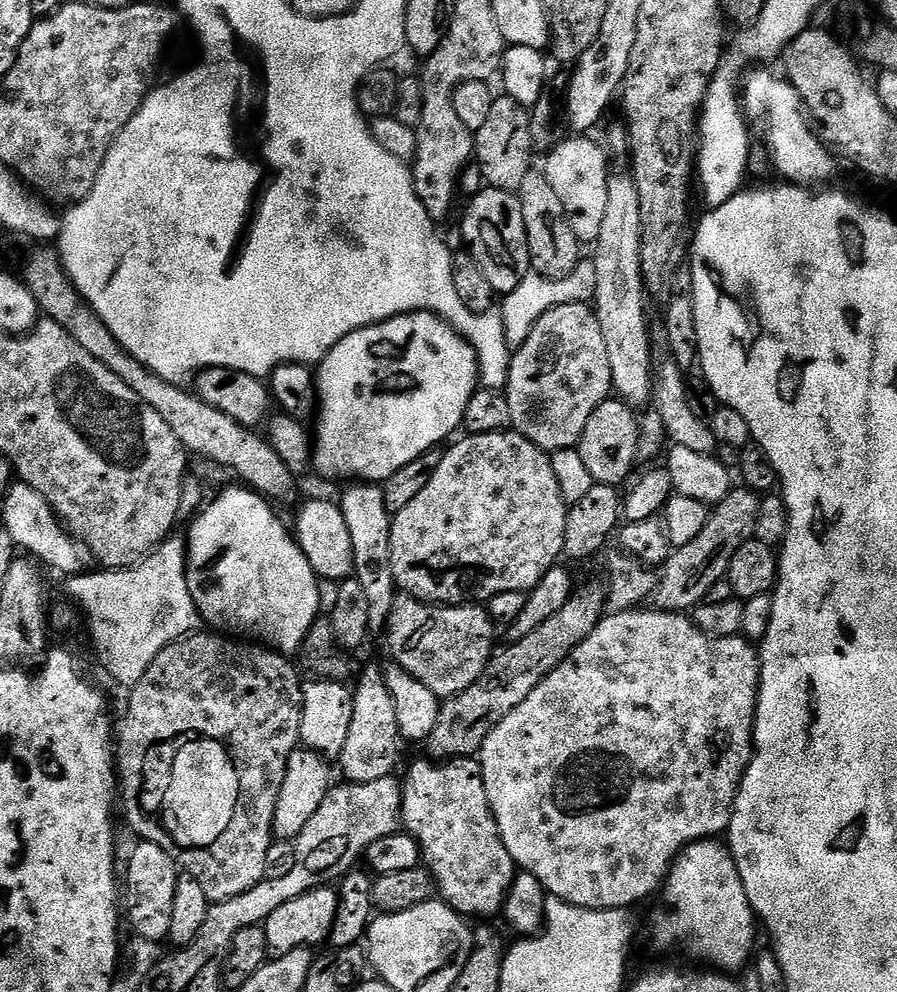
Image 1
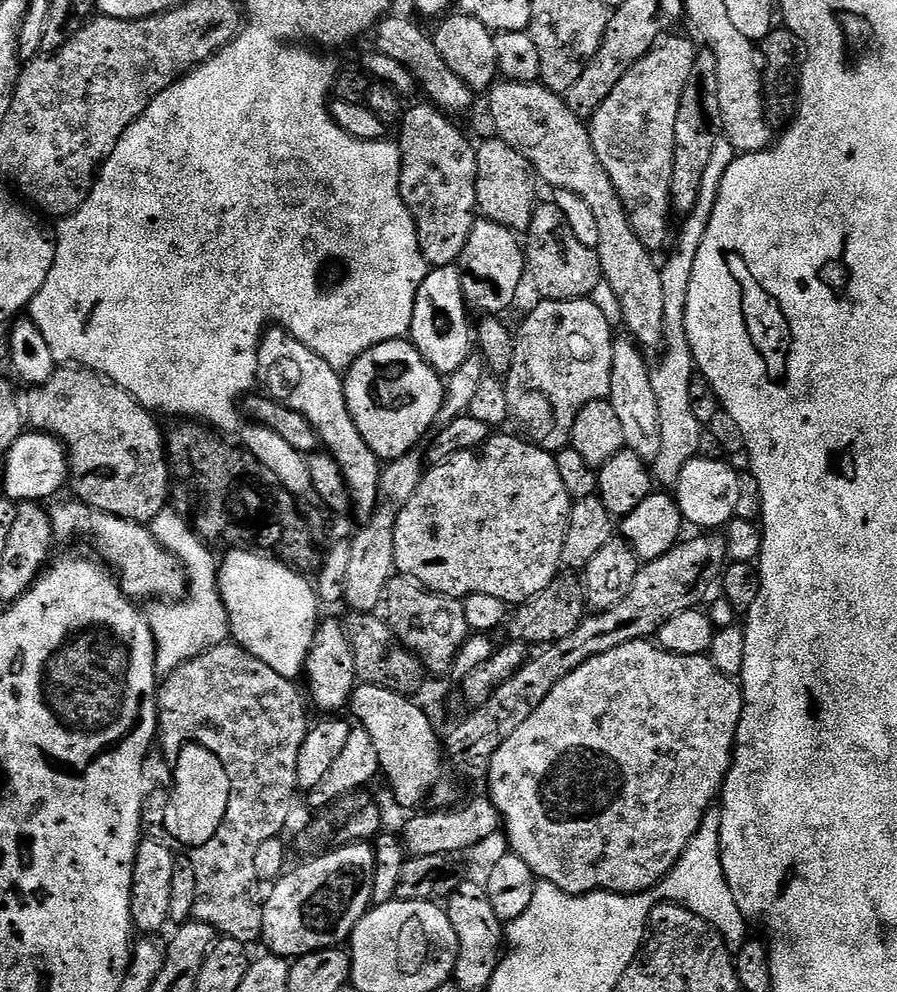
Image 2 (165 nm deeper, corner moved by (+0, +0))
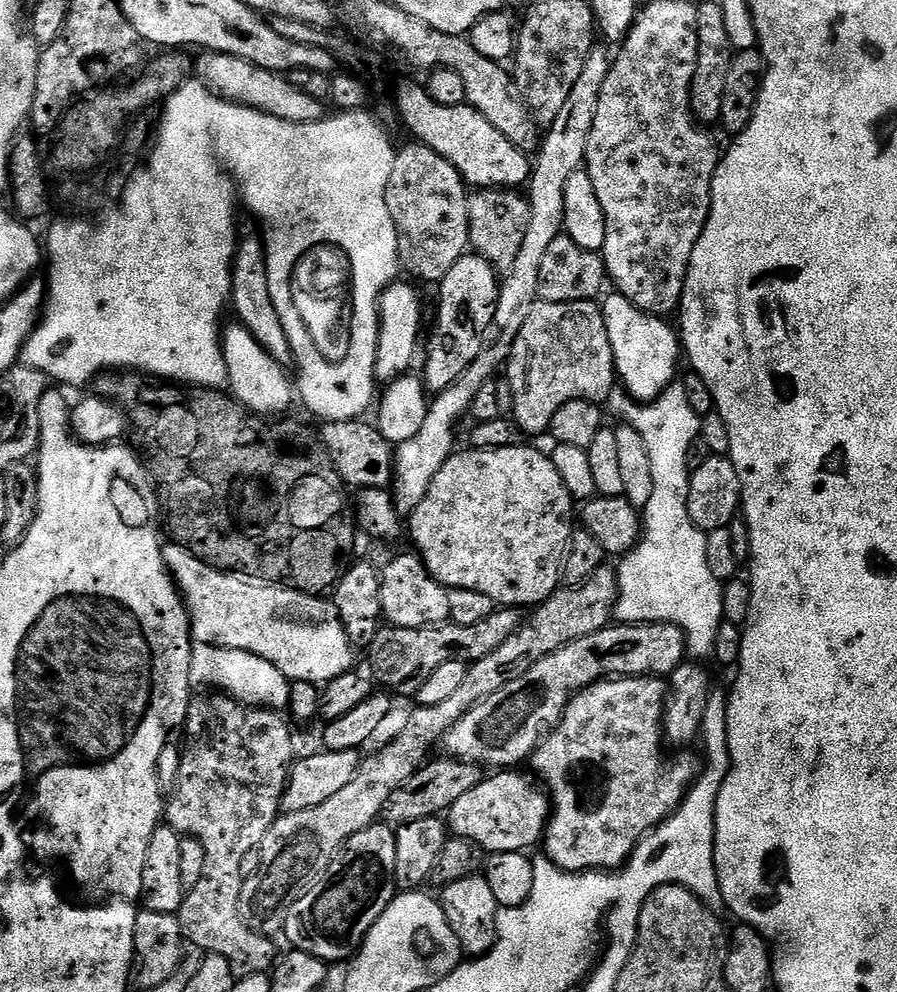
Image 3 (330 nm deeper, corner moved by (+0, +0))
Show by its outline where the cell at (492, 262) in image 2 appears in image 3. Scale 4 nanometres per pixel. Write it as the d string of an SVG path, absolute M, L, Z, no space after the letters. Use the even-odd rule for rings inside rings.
M466 254L454 262L446 278L439 281L440 309L436 312L436 329L428 340L429 352L422 371L424 387L429 393L435 394L454 386L454 382L466 374L470 362L478 358L494 322L501 283L495 265L479 254Z

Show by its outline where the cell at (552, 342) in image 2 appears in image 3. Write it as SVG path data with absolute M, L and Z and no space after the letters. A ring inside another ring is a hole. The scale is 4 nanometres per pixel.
M579 300L578 302L570 302L569 304L546 304L538 302L530 310L530 318L526 318L526 322L522 326L522 330L518 334L518 338L514 342L512 352L508 356L506 365L506 381L510 384L510 390L513 396L513 406L510 413L511 419L516 421L521 433L536 436L539 432L547 433L552 427L552 419L554 414L558 414L558 410L562 410L562 406L566 406L566 402L574 402L575 400L595 400L604 402L604 399L612 392L612 387L617 387L618 377L616 374L616 363L614 362L614 350L610 346L610 338L606 334L606 322L604 314L599 303L590 300Z

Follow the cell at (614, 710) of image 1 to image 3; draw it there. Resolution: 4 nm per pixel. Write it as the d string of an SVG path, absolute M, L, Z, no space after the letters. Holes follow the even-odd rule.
M659 676L597 680L568 701L559 726L548 733L532 753L530 765L550 797L548 831L544 833L542 848L548 859L562 870L587 872L623 868L631 860L637 844L675 814L689 788L696 783L696 760L688 750L680 750L668 768L668 788L664 788L664 705L669 691L669 685Z

